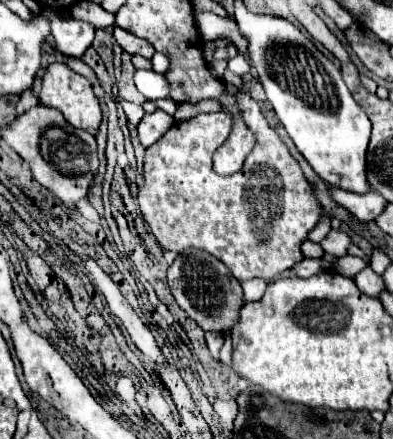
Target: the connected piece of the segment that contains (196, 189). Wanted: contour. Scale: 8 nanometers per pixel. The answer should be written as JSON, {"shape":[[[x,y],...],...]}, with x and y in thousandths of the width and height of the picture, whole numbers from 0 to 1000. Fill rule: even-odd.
{"shape":[[[603,214],[618,273],[644,296],[654,328],[628,355],[618,383],[593,401],[557,401],[537,383],[537,355],[557,328],[578,319],[588,301],[593,269],[573,251],[506,260],[471,278],[445,278],[389,333],[369,342],[364,364],[364,424],[354,428],[354,474],[374,501],[389,538],[420,569],[466,574],[466,565],[506,565],[547,588],[557,588],[593,629],[618,642],[639,633],[669,633],[674,642],[700,638],[700,629],[740,615],[776,583],[766,579],[766,556],[781,533],[807,515],[817,474],[796,446],[796,433],[771,401],[756,364],[740,355],[730,333],[715,323],[710,305],[679,282],[659,237],[634,214]]]}

